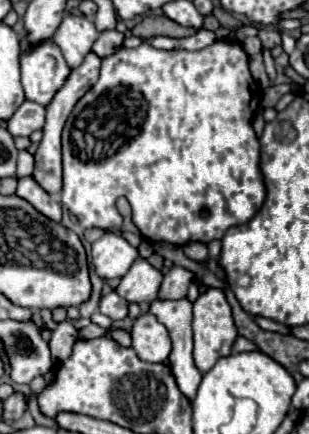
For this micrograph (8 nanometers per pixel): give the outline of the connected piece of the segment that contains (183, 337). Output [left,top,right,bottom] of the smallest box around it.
[149,298,201,400]

